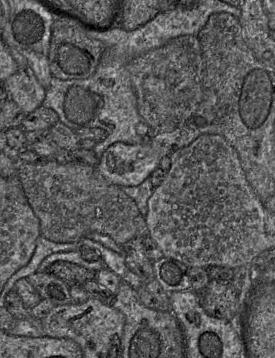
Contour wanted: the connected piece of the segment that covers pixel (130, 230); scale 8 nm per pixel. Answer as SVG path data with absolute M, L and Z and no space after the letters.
M49 160L45 164L21 163L17 177L24 194L40 223L40 235L55 243L77 243L88 234L109 236L121 248L128 241L148 236L145 217L136 203L119 186L107 182L94 166L71 161L60 164Z

